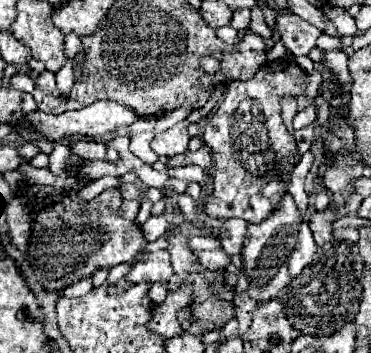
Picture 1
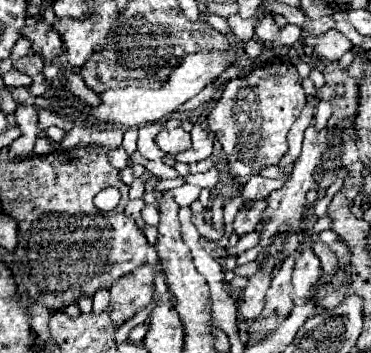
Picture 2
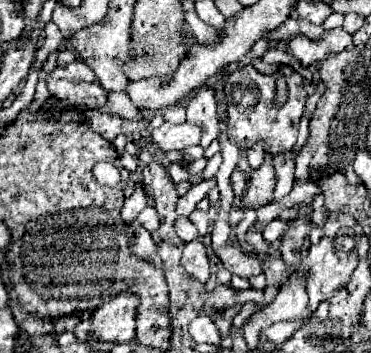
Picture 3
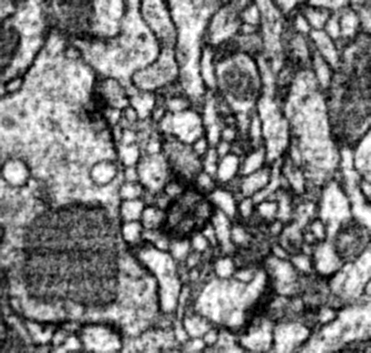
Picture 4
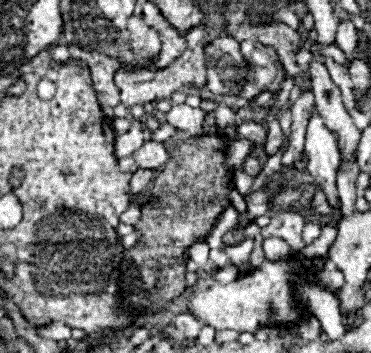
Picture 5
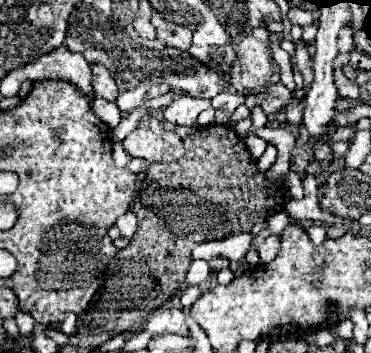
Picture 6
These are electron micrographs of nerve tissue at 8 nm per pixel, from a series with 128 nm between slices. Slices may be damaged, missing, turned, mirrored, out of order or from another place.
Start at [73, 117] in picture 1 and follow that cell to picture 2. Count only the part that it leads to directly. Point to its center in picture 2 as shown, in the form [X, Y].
[134, 107]

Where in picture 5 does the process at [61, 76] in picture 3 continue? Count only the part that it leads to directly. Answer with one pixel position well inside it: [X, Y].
[137, 87]

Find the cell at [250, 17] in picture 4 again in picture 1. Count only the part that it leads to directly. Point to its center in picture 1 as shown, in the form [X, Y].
[215, 13]

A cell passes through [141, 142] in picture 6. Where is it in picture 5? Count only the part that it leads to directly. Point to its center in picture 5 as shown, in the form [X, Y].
[154, 155]

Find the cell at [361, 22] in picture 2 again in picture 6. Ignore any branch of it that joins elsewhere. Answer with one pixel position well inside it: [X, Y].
[345, 36]

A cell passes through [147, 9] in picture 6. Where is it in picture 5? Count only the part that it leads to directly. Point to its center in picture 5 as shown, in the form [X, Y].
[146, 43]

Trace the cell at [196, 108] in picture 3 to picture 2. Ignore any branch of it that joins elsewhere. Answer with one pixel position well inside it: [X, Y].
[203, 143]

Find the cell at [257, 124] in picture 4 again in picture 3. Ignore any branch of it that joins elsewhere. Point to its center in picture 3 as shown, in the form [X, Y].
[254, 153]

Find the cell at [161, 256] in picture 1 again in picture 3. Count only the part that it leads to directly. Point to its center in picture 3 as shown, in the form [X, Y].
[115, 322]

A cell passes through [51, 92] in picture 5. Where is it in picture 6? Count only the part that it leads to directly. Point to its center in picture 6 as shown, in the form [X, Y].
[65, 65]

